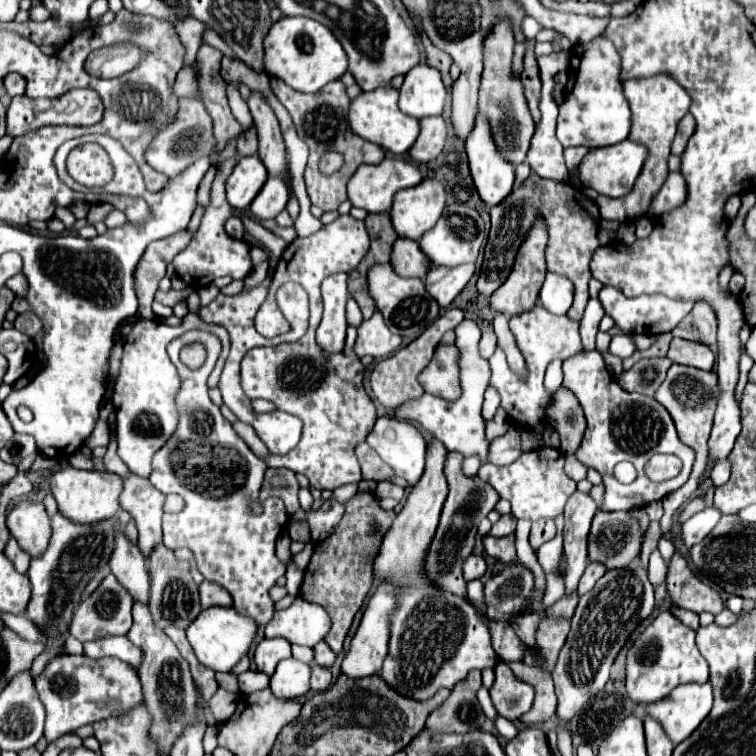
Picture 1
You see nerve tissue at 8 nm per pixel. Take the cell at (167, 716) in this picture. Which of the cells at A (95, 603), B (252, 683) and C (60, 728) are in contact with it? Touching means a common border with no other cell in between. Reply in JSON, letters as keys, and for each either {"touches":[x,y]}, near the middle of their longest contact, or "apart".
{"A":{"touches":[131,617]},"B":"apart","C":{"touches":[141,685]}}

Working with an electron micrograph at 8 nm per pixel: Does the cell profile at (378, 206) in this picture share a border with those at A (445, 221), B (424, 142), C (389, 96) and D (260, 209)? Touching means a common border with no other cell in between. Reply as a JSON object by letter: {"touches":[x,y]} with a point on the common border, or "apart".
{"A":"apart","B":{"touches":[412,160]},"C":{"touches":[397,156]},"D":"apart"}

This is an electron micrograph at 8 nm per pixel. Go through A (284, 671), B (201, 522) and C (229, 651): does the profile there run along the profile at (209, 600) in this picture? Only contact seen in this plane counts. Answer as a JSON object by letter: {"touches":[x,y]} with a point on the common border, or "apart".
{"A":"apart","B":{"touches":[222,587]},"C":{"touches":[216,605]}}

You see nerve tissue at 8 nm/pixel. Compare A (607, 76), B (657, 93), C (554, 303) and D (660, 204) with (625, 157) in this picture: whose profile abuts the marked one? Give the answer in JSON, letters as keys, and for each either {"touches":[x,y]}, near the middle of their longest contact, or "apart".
{"A":{"touches":[608,145]},"B":{"touches":[640,172]},"C":"apart","D":"apart"}

